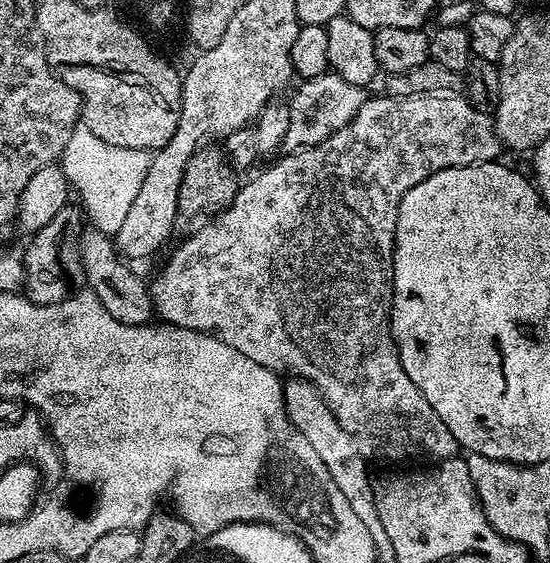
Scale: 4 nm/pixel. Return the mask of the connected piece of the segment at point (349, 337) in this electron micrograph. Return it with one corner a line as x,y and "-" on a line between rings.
437,91
431,95
413,95
412,97
404,97
403,99
395,99
393,97
381,97
382,99
367,98
365,103
360,105
360,109
354,117
346,125
344,129
340,129
336,133
332,133
332,137
328,137
324,141
320,141
314,147
303,147
301,151
291,151
283,154
282,160
279,163
271,165
267,171
259,173
255,179
250,179
241,184
237,193
235,193
234,202
225,210
219,211
209,221
203,225
199,231
194,231
174,252
170,255
170,260
162,267
162,272
155,277
154,280
149,280
148,290
150,293
150,301
153,310
156,312
163,324
173,325
175,327
187,327
193,331
204,331
211,335
215,335
217,339
223,339
228,345
232,345
232,349
240,349
240,353
244,353
244,357
252,357
252,361
256,361
260,365
264,365
270,371
275,373
283,373
282,371
290,371
294,377
313,377
312,382
315,387
319,388
322,393
322,400
328,405
328,409
332,409
332,413
336,417
336,421
340,421
342,428
347,431
354,439
354,442
361,445
363,448
374,450
374,455
378,459
387,459
390,463
406,463
409,459
434,459
430,461
441,461
444,459
455,458
459,454
460,448
458,443
452,437
452,433
448,429
448,425
444,425
444,421
440,421
440,417
436,413
436,409
432,409
432,405
428,405
428,401
424,397
421,389
414,384
412,377
408,377
408,373
404,373
402,362
398,356
398,346
394,343
394,338
390,332
390,302
394,299
394,234
396,233
396,217
400,209
400,201
404,197
404,193
408,193
408,189
412,189
412,185
420,185
420,181
424,181
424,177
432,177
432,173
436,173
440,169
448,169
449,167
463,167
464,165
472,165
473,163
488,163
499,158
500,153
503,154
504,148
498,141
498,135
494,132
493,118
487,112
479,111
473,107
465,94
457,91

